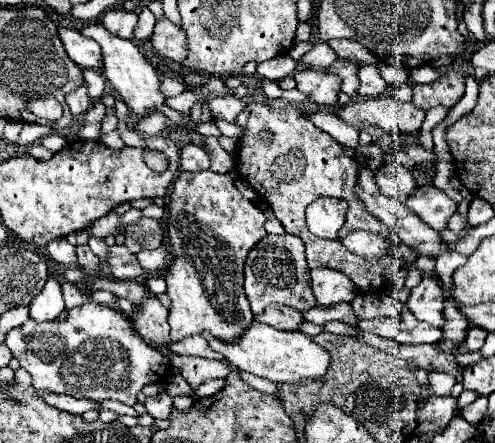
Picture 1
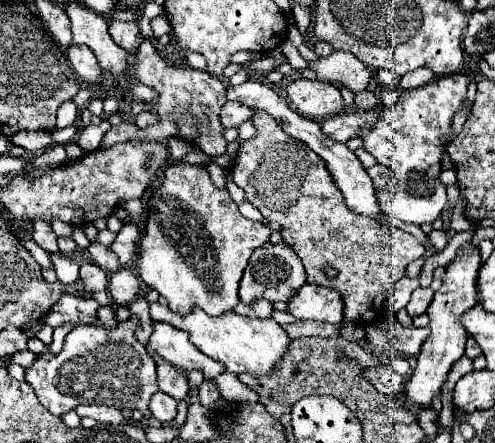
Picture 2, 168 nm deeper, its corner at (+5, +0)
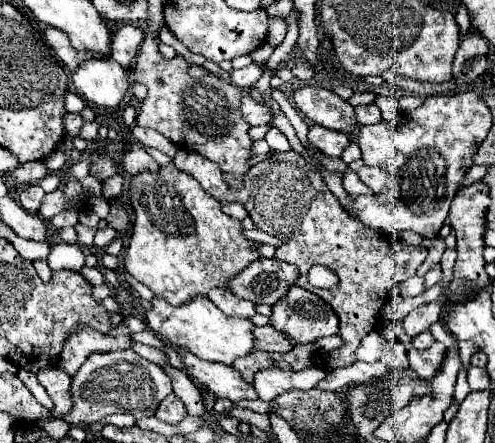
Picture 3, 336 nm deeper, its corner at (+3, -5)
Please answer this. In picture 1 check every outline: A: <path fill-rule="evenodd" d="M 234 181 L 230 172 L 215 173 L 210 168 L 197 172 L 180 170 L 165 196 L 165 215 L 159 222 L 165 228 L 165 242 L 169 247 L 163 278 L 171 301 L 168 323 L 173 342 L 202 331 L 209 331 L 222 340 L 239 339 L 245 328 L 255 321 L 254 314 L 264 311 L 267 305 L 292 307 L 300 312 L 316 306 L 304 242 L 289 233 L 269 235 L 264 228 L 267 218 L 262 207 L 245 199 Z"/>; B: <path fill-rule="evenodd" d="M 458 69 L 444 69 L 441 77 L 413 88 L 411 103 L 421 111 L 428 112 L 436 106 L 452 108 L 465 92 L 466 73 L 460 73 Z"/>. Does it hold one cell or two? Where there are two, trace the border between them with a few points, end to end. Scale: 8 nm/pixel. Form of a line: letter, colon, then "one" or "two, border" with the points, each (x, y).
A: two, border (268, 233), (248, 252), (244, 261), (243, 290), (253, 314)
B: one

